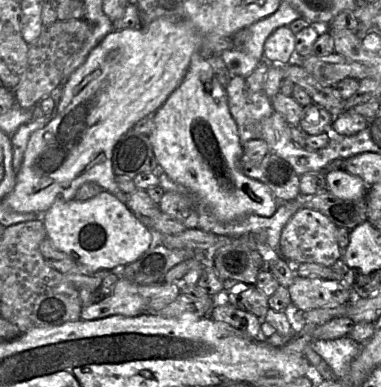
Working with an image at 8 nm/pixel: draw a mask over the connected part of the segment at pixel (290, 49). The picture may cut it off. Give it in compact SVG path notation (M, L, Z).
M280 26L276 28L266 39L264 43L263 57L269 60L271 63L290 63L296 64L298 60L303 58L297 58L295 55L295 33L287 26Z

